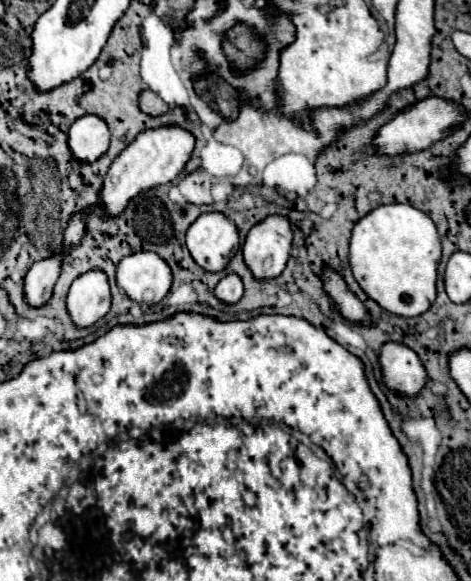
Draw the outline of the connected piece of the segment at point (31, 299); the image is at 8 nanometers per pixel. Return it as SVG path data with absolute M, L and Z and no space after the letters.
M60 257L38 261L24 279L24 299L30 307L42 307L52 297L54 283L60 275Z

